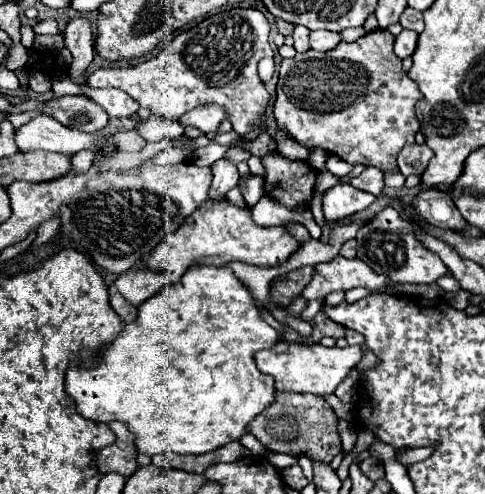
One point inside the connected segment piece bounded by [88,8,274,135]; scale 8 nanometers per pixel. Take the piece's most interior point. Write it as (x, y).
(215, 61)

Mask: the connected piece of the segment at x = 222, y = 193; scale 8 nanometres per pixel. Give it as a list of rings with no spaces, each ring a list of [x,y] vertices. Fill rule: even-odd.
[[[224,158],[212,164],[212,174],[214,174],[214,178],[212,178],[208,198],[210,200],[224,200],[228,190],[232,190],[236,186],[236,182],[240,180],[240,174],[238,174],[236,166]]]

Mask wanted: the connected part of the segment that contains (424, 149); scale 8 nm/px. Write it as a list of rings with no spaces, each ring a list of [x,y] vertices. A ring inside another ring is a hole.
[[[406,144],[398,154],[398,170],[404,176],[410,174],[422,174],[428,168],[428,162],[432,158],[432,150],[426,144]]]

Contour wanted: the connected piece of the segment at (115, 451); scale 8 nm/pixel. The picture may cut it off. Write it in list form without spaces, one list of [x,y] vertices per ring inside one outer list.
[[[112,422],[110,430],[116,434],[116,442],[112,446],[108,446],[106,450],[98,452],[96,466],[98,466],[98,470],[102,474],[118,472],[118,474],[128,478],[138,468],[134,436],[130,434],[130,430],[128,430],[128,426],[124,422]]]

